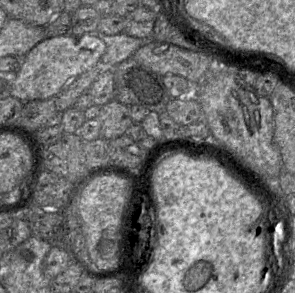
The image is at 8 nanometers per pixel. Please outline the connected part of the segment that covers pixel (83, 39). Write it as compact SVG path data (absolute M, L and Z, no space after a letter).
M84 33L80 36L66 34L46 37L21 59L10 96L23 104L54 98L71 79L100 66L100 59L106 51L102 36L98 33Z

